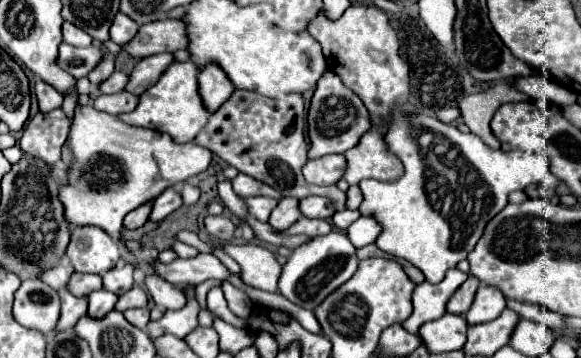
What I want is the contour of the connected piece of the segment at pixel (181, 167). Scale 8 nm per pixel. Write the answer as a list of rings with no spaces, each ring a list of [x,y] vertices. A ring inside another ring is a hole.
[[[92,105],[76,107],[68,149],[74,157],[74,163],[68,167],[68,185],[58,185],[58,199],[64,205],[64,219],[68,219],[70,227],[90,227],[90,225],[100,227],[116,241],[122,241],[120,239],[122,219],[126,217],[128,211],[156,199],[168,187],[184,183],[186,179],[206,171],[212,159],[212,153],[208,149],[192,141],[178,145],[166,133],[126,125],[114,115],[96,111]]]

